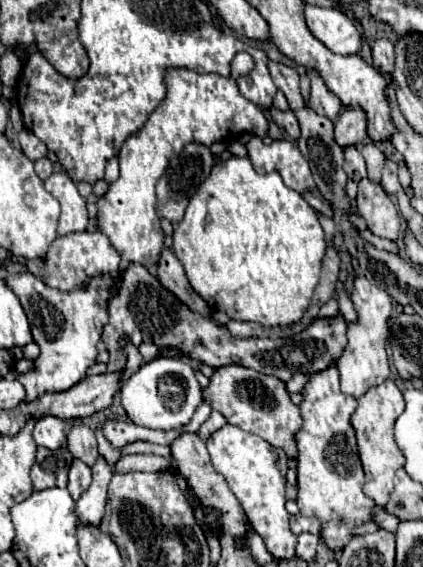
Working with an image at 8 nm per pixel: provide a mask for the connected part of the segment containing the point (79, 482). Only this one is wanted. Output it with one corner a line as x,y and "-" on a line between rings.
74,459
70,465
70,481
68,481
68,491
72,499
78,499
92,483
92,471
86,463
80,459

